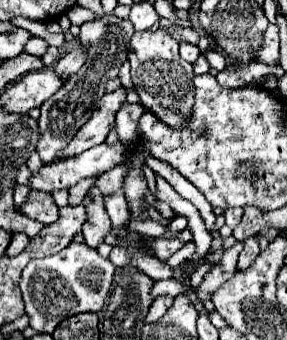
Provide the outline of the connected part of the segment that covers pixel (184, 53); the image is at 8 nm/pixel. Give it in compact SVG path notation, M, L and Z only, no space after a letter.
M181 41L179 53L181 53L181 57L183 57L185 61L189 61L189 63L195 63L197 57L201 55L201 51L199 51L197 45L191 45L191 43L185 43L185 41Z

